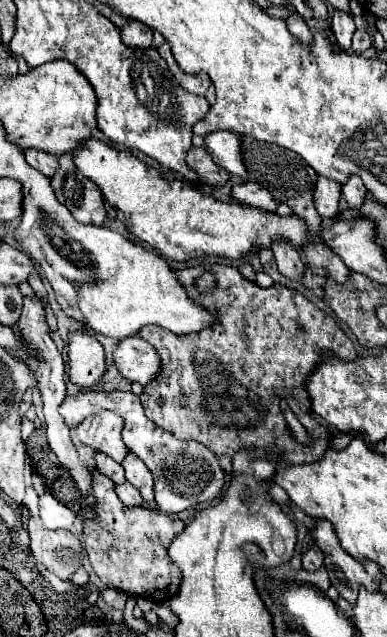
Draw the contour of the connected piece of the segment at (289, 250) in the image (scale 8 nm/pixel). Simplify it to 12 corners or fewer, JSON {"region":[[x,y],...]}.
{"region":[[287,242],[273,244],[279,274],[301,280],[305,264]]}

